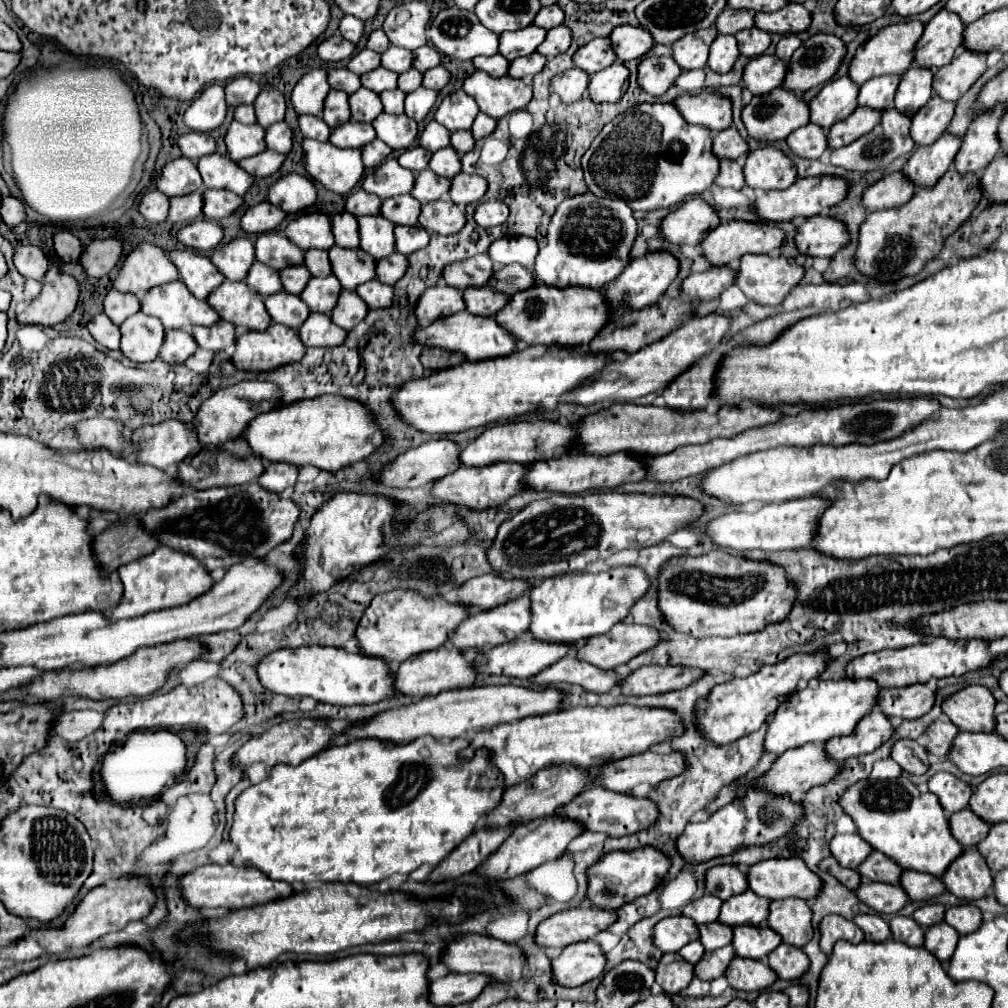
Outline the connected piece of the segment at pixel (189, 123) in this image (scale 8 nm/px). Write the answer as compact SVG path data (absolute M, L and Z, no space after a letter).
M211 84L185 110L183 122L189 130L211 132L211 130L215 130L217 126L223 124L225 114L227 114L227 102L225 102L223 86Z

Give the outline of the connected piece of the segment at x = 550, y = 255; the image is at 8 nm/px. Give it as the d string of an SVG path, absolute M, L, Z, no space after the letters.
M585 192L581 196L571 196L563 200L557 208L557 212L551 218L551 224L547 228L547 240L539 248L533 276L537 284L555 284L559 288L569 286L581 286L599 290L607 282L611 282L615 276L623 272L623 268L629 264L629 252L633 246L637 234L637 222L633 218L631 208L621 198L599 198L593 192Z

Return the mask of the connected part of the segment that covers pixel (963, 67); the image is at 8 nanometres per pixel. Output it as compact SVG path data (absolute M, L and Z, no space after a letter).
M959 50L951 64L933 74L933 92L941 100L957 102L985 72L985 54Z

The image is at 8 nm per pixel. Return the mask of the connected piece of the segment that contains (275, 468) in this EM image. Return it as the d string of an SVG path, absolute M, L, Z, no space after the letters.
M267 464L265 472L257 478L259 486L275 492L275 494L283 494L285 490L293 488L297 482L297 468L293 464Z

